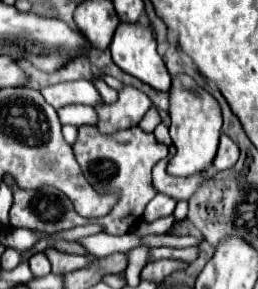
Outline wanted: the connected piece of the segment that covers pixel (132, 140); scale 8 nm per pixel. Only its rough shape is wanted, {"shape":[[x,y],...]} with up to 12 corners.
{"shape":[[81,125],[73,153],[97,189],[123,199],[103,225],[125,235],[157,195],[167,155],[153,133]]}

